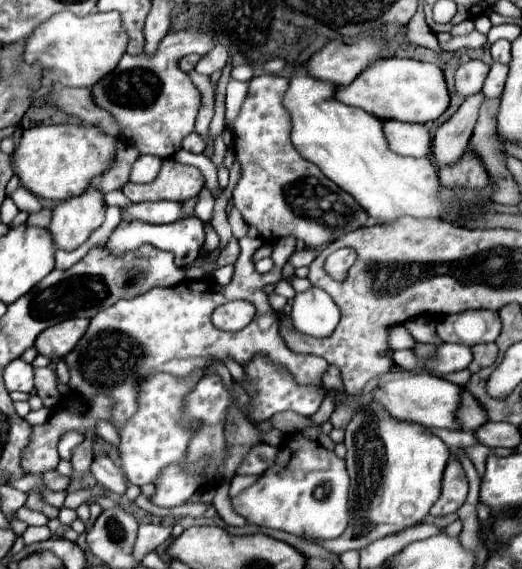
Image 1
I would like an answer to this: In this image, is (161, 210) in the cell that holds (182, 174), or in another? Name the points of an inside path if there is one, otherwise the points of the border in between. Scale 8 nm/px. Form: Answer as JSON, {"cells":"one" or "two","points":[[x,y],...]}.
{"cells":"two","points":[[133,203],[154,202],[163,200],[183,202]]}

